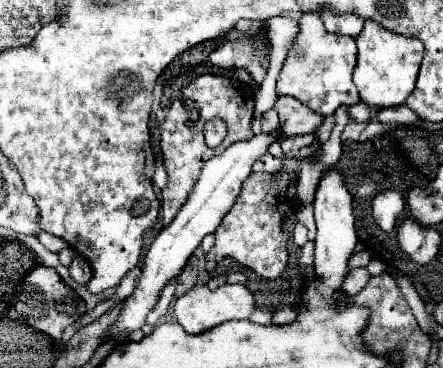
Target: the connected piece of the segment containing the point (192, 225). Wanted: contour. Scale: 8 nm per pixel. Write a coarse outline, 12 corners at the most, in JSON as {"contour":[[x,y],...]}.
{"contour":[[275,136],[237,142],[205,164],[175,220],[145,254],[111,338],[143,326],[233,206]]}

